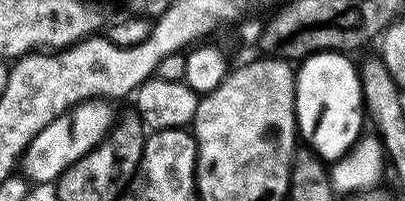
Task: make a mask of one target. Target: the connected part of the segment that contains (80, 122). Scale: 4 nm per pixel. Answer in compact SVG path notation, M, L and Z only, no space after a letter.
M87 99L60 114L45 126L25 147L19 160L22 176L32 184L53 183L67 168L95 148L112 130L115 122L114 107L108 100Z

